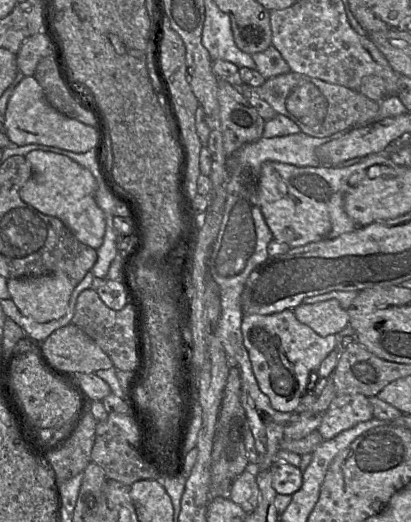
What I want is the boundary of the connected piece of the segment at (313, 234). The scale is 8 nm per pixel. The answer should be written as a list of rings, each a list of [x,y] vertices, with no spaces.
[[[395,143],[379,153],[359,158],[359,163],[351,166],[299,167],[275,161],[264,162],[261,167],[258,201],[274,239],[294,248],[333,239],[361,227],[347,215],[344,195],[350,187],[361,182],[372,165],[391,159],[391,153],[395,151],[391,149],[393,145]]]

